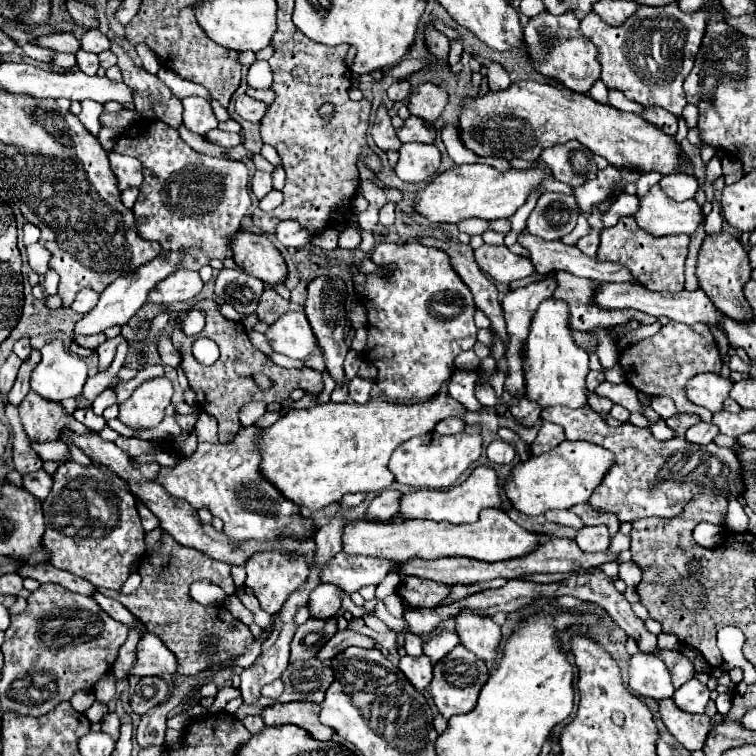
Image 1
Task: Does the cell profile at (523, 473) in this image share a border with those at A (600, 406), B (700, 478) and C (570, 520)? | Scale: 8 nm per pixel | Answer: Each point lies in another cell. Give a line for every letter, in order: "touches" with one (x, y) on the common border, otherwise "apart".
A: apart
B: touches (605, 449)
C: touches (556, 509)

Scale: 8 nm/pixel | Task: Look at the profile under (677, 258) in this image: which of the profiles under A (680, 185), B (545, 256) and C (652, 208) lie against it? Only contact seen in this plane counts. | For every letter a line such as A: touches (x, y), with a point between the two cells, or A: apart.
A: apart
B: touches (620, 264)
C: touches (654, 235)

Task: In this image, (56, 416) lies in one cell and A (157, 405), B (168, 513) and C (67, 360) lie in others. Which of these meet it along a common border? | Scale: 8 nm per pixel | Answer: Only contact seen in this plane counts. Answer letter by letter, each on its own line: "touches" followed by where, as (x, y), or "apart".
A: apart
B: touches (84, 433)
C: touches (44, 397)

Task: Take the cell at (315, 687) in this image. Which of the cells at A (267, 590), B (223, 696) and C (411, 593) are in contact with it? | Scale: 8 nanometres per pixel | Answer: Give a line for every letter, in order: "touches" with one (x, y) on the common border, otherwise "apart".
A: apart
B: apart
C: apart

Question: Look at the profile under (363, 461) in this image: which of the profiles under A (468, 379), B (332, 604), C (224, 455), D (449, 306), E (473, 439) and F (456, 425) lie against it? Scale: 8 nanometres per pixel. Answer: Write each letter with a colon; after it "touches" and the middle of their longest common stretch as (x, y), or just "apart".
A: touches (453, 397)
B: apart
C: touches (267, 479)
D: touches (419, 400)
E: touches (397, 448)
F: touches (444, 419)

